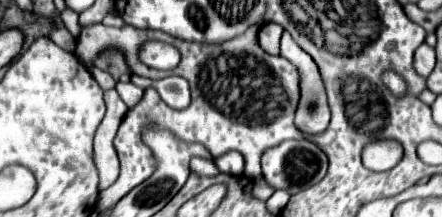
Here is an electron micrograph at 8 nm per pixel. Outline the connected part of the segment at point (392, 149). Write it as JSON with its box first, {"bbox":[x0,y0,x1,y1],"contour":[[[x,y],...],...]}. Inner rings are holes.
{"bbox":[362,140,402,172],"contour":[[[396,140],[370,142],[362,154],[364,166],[374,170],[374,172],[394,168],[400,162],[400,158],[402,158],[402,146]]]}

